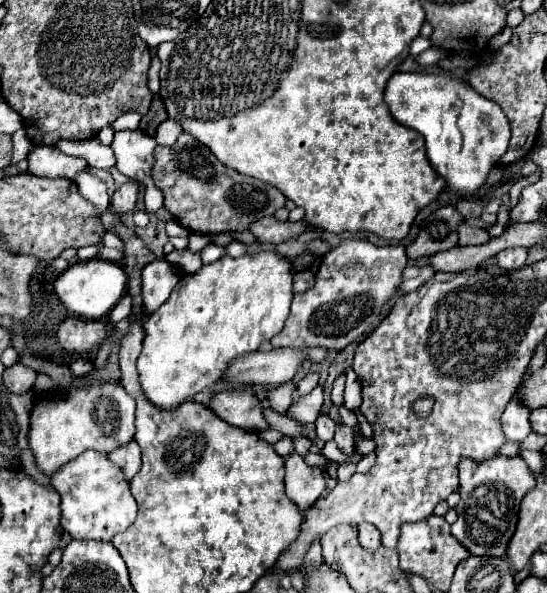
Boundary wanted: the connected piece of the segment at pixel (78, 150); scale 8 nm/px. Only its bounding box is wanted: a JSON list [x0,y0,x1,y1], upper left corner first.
[56,138,114,168]

